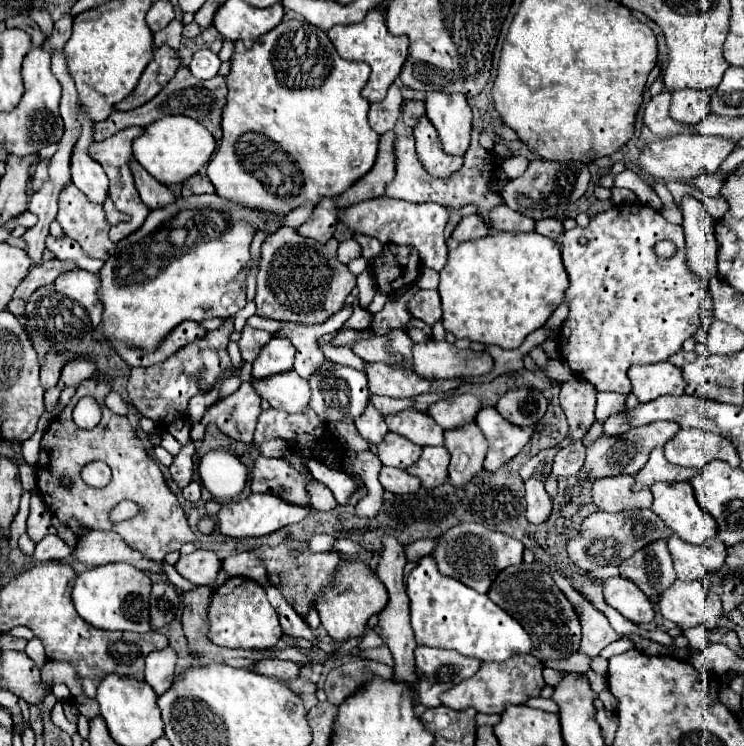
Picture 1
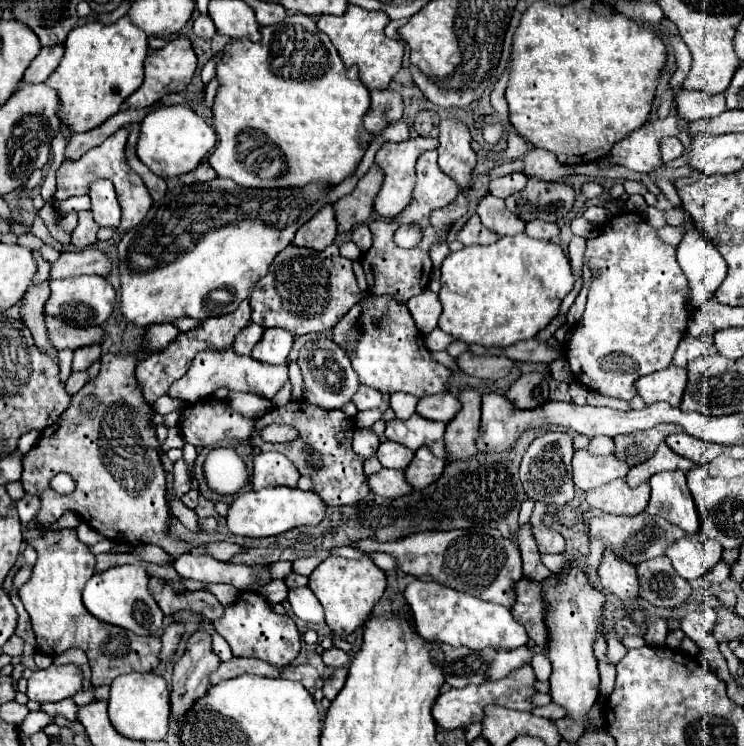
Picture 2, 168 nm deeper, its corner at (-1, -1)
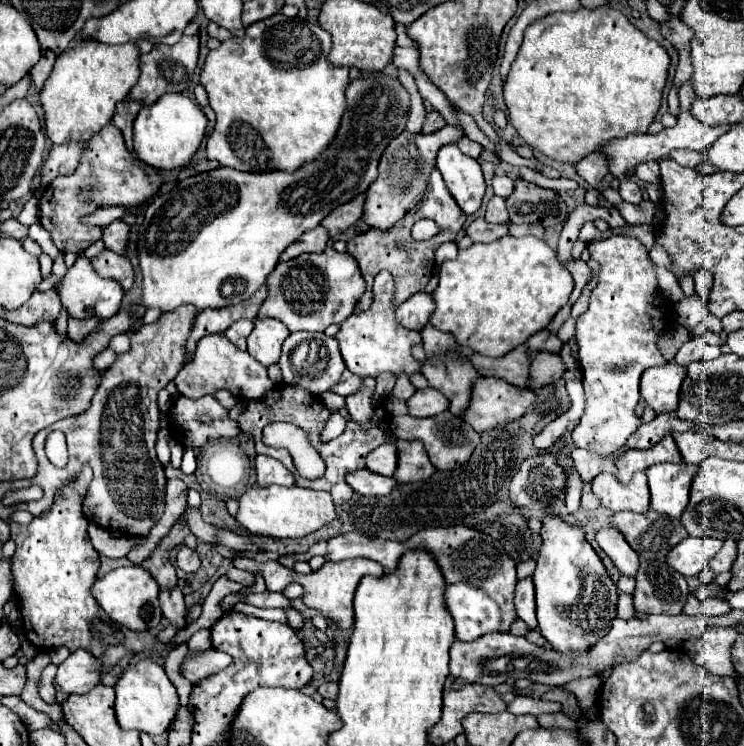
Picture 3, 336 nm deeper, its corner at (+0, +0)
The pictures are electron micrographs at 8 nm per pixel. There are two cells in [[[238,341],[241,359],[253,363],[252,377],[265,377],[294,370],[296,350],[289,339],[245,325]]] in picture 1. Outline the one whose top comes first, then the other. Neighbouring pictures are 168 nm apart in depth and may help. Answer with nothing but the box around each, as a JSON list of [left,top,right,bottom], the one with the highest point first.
[[238,325,274,363],[252,337,295,380]]

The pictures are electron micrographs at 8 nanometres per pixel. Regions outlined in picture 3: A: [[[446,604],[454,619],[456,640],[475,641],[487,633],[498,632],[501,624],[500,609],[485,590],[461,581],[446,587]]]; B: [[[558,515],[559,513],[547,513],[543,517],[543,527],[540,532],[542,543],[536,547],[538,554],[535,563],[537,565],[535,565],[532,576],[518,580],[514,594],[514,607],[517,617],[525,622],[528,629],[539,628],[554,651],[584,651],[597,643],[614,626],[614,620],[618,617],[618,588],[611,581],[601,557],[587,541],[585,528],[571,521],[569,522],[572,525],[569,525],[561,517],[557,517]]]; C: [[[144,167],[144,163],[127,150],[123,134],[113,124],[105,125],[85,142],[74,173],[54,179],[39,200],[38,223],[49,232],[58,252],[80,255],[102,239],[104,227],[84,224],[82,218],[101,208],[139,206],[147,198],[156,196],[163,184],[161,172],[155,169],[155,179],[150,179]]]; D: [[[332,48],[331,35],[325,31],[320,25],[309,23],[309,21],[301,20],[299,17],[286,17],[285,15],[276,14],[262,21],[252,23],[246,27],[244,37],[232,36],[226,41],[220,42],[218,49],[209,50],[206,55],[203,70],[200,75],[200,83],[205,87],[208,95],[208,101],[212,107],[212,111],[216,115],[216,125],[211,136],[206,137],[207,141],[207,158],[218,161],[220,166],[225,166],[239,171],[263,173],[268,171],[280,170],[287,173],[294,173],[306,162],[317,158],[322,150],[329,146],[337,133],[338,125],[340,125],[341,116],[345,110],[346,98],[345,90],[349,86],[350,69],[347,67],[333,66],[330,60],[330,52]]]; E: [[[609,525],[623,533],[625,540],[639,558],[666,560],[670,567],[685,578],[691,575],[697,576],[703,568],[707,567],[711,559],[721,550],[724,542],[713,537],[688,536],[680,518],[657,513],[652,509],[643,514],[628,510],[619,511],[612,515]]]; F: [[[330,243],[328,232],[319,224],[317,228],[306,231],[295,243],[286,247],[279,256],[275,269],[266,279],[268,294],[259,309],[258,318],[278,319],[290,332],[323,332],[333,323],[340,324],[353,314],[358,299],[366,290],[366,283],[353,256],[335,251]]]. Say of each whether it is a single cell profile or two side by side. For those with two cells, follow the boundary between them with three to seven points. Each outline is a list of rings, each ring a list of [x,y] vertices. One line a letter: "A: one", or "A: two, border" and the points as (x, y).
A: one
B: two, border (531, 576), (530, 579), (534, 585), (535, 616), (538, 627)
C: one
D: one
E: two, border (687, 536), (665, 556), (666, 559)
F: two, border (329, 243), (321, 252), (304, 253), (290, 260), (278, 262)

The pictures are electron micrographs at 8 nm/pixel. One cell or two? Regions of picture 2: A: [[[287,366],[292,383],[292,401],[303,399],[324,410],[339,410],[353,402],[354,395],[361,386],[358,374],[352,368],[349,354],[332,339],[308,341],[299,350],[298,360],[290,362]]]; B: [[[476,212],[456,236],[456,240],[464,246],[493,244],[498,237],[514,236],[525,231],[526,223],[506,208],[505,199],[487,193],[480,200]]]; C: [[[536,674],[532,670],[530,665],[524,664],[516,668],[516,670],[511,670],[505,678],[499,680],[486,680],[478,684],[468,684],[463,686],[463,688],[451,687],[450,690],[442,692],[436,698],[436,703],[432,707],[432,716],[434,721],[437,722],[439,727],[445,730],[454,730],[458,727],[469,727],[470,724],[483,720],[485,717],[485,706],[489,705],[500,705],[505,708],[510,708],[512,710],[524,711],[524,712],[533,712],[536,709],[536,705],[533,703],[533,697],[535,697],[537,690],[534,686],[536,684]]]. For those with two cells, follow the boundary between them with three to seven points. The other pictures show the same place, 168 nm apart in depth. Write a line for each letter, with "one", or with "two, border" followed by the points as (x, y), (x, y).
A: two, border (297, 360), (302, 374), (303, 399)
B: two, border (476, 215), (484, 226), (499, 236)
C: one

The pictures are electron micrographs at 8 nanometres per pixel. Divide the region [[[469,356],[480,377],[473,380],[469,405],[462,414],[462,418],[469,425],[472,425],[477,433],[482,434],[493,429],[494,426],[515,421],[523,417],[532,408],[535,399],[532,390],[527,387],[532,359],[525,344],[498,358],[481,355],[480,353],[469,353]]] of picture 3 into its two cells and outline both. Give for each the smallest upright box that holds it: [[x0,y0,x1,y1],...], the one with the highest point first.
[[469,344,532,388],[462,376,534,434]]

